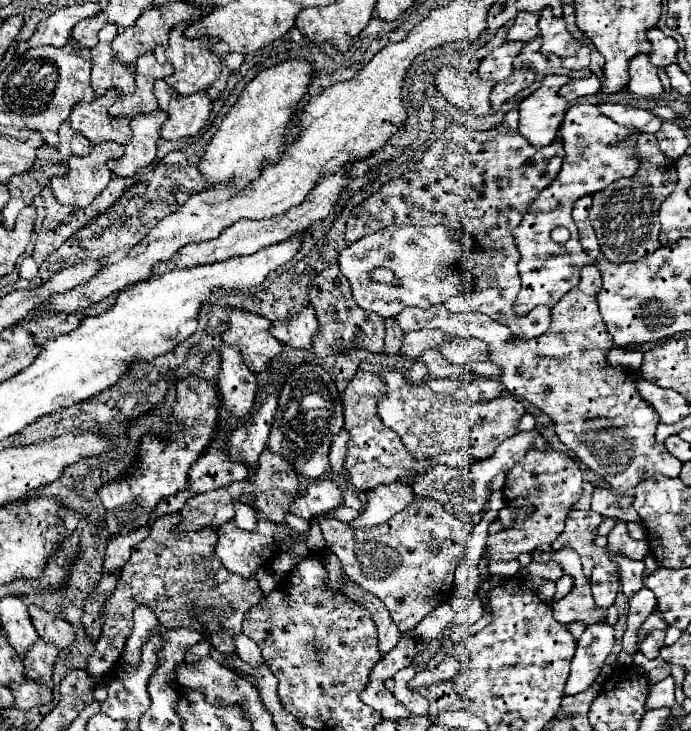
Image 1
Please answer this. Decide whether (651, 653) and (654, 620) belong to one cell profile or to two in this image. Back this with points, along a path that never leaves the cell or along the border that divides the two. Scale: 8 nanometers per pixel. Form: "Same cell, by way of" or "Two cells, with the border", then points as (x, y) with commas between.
Two cells, with the border (638, 649), (639, 645), (652, 632), (658, 630), (666, 630)

